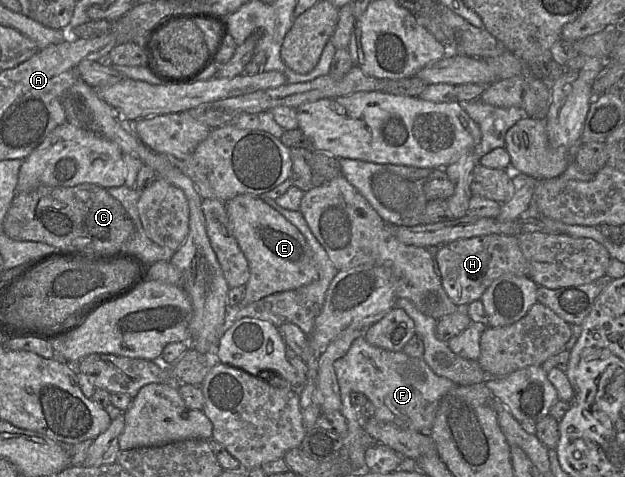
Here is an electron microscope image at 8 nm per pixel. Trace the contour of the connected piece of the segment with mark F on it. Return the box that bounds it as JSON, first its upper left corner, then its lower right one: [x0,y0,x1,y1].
[333,335,456,455]

